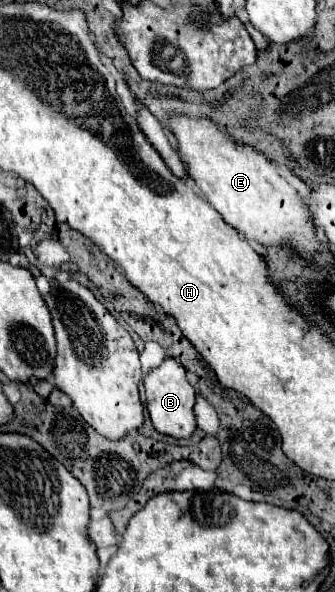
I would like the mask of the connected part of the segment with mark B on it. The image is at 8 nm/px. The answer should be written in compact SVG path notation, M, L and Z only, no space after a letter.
M165 357L163 363L155 369L151 369L145 379L145 397L147 397L147 409L151 415L151 421L155 429L163 435L171 435L175 439L187 439L195 431L195 417L193 417L193 405L195 405L195 389L189 385L185 377L183 365L179 365L173 357Z

